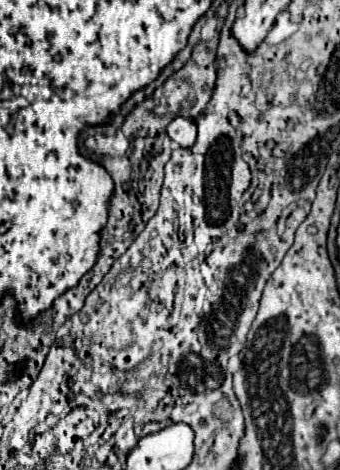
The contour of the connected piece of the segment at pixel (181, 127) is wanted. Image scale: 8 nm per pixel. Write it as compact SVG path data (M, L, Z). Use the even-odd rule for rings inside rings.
M175 118L167 126L167 134L181 148L191 148L195 144L195 138L197 138L197 124L191 118Z

